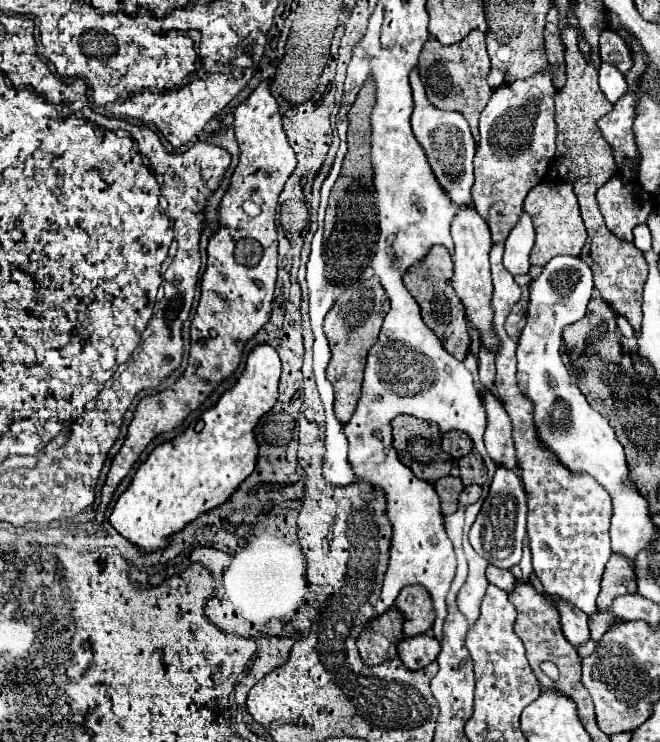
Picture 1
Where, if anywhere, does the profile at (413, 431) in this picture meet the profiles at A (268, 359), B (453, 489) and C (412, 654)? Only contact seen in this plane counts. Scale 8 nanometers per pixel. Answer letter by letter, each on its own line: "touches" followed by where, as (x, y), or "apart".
A: apart
B: touches (440, 478)
C: apart

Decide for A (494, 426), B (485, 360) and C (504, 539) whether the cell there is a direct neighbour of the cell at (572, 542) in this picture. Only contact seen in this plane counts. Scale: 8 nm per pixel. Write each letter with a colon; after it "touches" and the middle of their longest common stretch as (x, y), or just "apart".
A: touches (512, 429)
B: touches (495, 375)
C: touches (526, 503)

